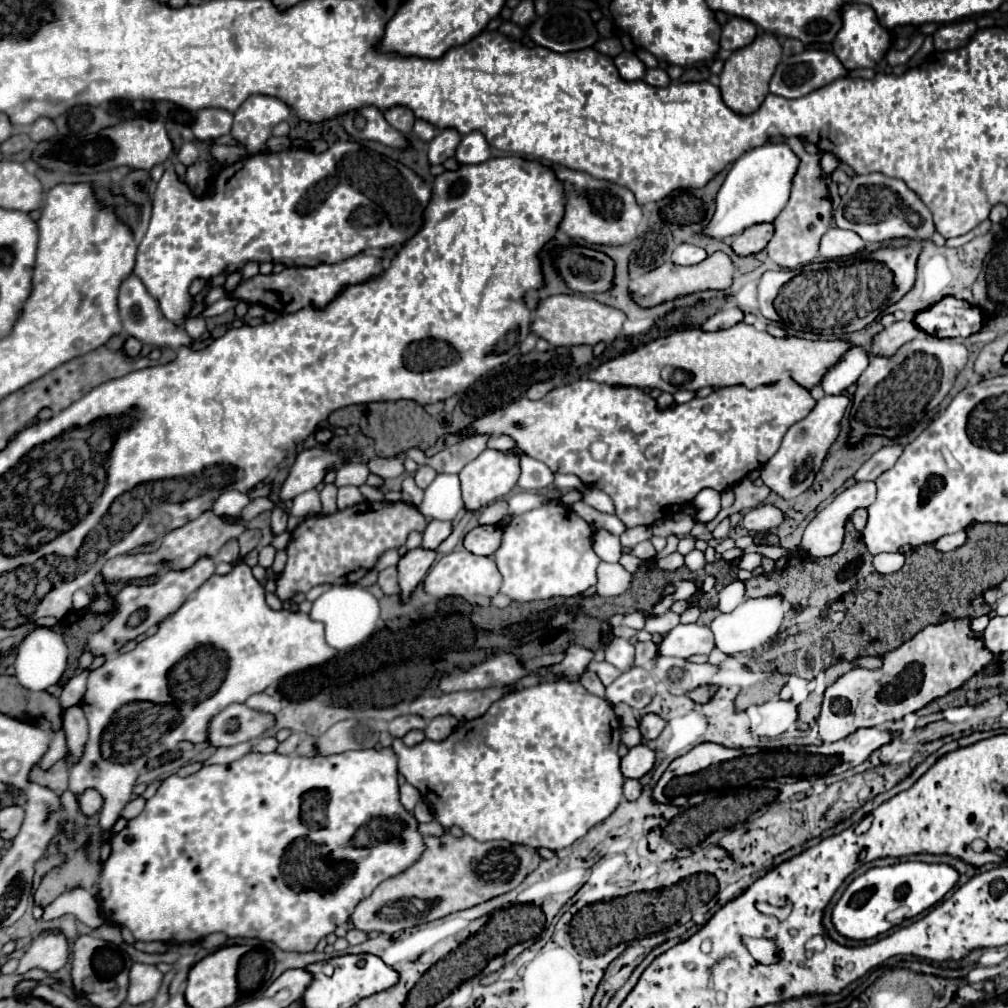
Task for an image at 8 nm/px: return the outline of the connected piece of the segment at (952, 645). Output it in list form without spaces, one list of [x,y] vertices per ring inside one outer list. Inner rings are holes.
[[[949,619],[929,625],[895,651],[889,651],[883,657],[881,669],[851,669],[825,689],[817,721],[819,737],[823,743],[833,743],[861,727],[879,727],[885,721],[903,719],[907,713],[925,707],[933,699],[959,689],[991,663],[991,659],[993,655],[983,647],[983,637],[969,629],[969,619]]]

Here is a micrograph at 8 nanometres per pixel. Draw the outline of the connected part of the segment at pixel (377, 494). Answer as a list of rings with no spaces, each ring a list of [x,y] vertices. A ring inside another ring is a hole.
[[[366,484],[359,487],[359,490],[369,502],[383,502],[385,501],[384,493],[376,488],[370,487]]]

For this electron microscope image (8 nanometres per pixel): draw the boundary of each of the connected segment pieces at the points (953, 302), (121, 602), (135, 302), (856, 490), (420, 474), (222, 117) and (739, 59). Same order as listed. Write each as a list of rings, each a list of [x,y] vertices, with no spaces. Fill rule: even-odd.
[[[943,297],[935,307],[919,311],[913,323],[933,337],[969,337],[983,327],[983,311],[967,301]]]
[[[205,557],[205,559],[199,559],[193,567],[185,569],[185,571],[167,571],[167,573],[159,575],[159,581],[153,585],[127,585],[127,587],[123,587],[119,591],[119,595],[115,597],[115,615],[101,631],[97,631],[89,637],[89,643],[85,649],[91,651],[93,657],[117,653],[123,645],[137,639],[147,629],[159,625],[167,615],[173,615],[187,601],[187,597],[193,591],[197,591],[213,573],[215,573],[215,563],[213,563],[213,559]]]
[[[135,275],[125,279],[123,285],[121,285],[119,311],[121,311],[123,329],[127,331],[127,335],[131,335],[131,337],[135,337],[135,339],[139,339],[143,343],[151,343],[155,347],[171,347],[171,349],[179,349],[181,345],[189,347],[193,343],[193,339],[187,335],[185,327],[167,323],[167,319],[163,319],[163,315],[159,311],[159,303],[155,303],[155,299],[151,299],[151,295],[143,287],[141,279],[135,277]]]
[[[855,483],[847,491],[835,497],[807,527],[803,533],[801,549],[811,557],[835,555],[843,545],[845,521],[857,507],[869,507],[875,501],[875,483]]]
[[[427,465],[419,467],[417,473],[415,473],[415,481],[417,483],[431,483],[435,477],[437,477],[437,471],[431,469],[431,467],[427,467]]]
[[[201,109],[193,125],[193,135],[197,139],[215,139],[231,131],[233,115],[223,109]]]
[[[765,31],[759,33],[751,45],[733,51],[719,75],[719,89],[727,107],[745,115],[753,113],[769,93],[769,81],[771,75],[775,73],[779,59],[781,59],[781,45],[777,41],[777,35],[767,35]]]

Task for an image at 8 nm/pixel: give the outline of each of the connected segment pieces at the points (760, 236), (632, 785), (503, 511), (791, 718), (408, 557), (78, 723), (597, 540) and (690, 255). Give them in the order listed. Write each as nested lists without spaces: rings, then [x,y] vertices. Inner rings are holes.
[[[757,223],[755,227],[747,227],[747,231],[739,233],[731,247],[739,255],[753,255],[767,247],[773,233],[775,233],[773,223]]]
[[[627,779],[623,783],[623,797],[627,801],[635,801],[639,795],[641,795],[641,783],[635,781],[635,779]]]
[[[495,501],[491,505],[487,505],[481,515],[479,515],[479,523],[481,525],[495,525],[501,523],[507,517],[507,501]]]
[[[773,699],[761,705],[761,709],[763,709],[763,721],[753,731],[757,737],[767,737],[767,739],[779,737],[797,721],[797,705],[791,701]]]
[[[411,549],[407,551],[399,563],[397,563],[397,571],[399,571],[399,585],[401,585],[401,597],[403,601],[409,599],[409,593],[417,589],[417,585],[423,581],[423,577],[427,575],[429,567],[435,561],[435,551],[431,549]]]
[[[79,705],[65,709],[63,731],[67,735],[67,751],[71,753],[73,761],[77,761],[83,755],[83,747],[87,743],[87,721]]]
[[[597,529],[593,533],[593,549],[599,555],[601,561],[609,561],[609,563],[617,563],[621,557],[621,543],[617,535],[607,533],[605,529]]]
[[[681,243],[681,245],[675,247],[671,261],[675,265],[695,265],[695,263],[703,261],[705,257],[707,257],[707,253],[701,247],[689,245],[689,243]]]

